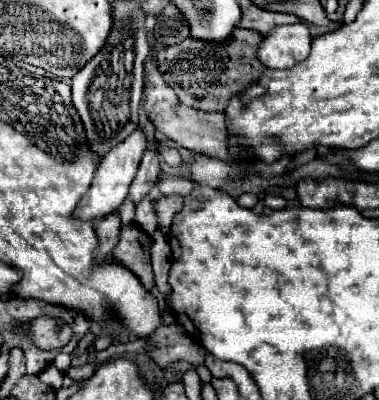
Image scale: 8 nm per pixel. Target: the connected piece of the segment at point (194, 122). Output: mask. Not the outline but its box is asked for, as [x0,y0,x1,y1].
[144,55,228,161]

